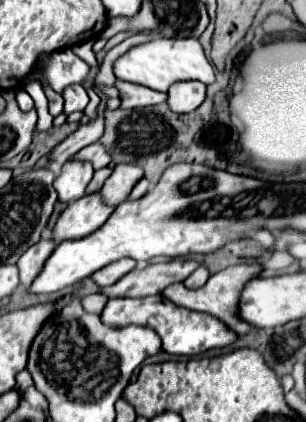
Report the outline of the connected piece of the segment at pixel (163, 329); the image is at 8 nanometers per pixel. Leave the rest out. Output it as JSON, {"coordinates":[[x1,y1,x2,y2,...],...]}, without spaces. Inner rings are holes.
{"coordinates":[[147,296,147,298,111,298,101,312,103,320,111,326,129,326,129,324,139,324,153,328,159,338,163,340,163,350,175,356,193,356,193,354,203,354,211,348,223,348,229,346,237,340,237,336,217,318,203,314,203,312,191,312,183,306,173,304,171,300,159,296]]}

